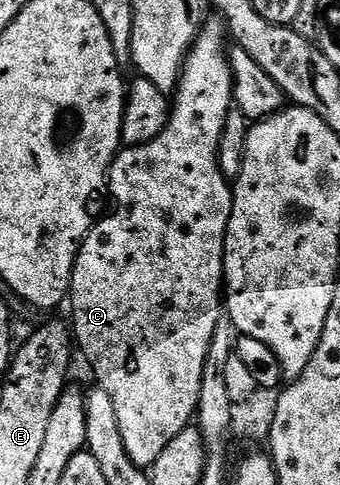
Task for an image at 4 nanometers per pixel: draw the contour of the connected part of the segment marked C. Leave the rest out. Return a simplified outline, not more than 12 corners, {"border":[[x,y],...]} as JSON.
{"border":[[227,28],[109,166],[71,331],[142,469],[194,422],[233,208]]}

